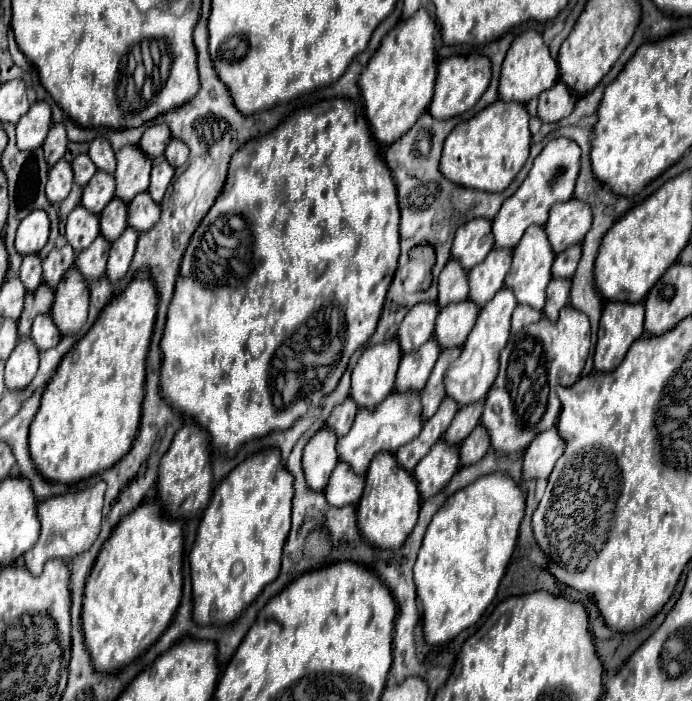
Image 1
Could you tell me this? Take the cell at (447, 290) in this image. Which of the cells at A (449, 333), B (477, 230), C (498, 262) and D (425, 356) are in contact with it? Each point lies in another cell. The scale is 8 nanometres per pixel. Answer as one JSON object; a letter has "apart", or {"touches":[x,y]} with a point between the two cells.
{"A":{"touches":[454,302]},"B":{"touches":[460,263]},"C":{"touches":[468,284]},"D":"apart"}

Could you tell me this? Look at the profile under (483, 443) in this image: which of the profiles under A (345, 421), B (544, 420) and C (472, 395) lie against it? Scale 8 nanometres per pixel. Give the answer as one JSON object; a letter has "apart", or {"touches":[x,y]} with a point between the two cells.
{"A":"apart","B":{"touches":[487,433]},"C":"apart"}

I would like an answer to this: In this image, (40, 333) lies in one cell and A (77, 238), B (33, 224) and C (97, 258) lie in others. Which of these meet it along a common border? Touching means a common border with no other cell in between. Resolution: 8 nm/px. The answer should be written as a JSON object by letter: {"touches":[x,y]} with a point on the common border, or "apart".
{"A":"apart","B":"apart","C":"apart"}

